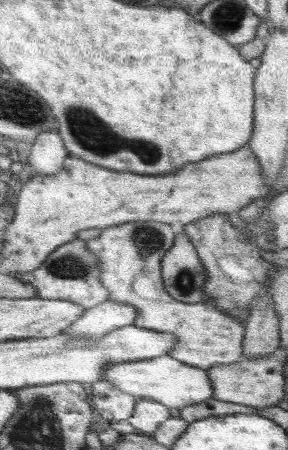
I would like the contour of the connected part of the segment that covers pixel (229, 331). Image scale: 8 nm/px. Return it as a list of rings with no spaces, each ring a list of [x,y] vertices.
[[[157,221],[121,223],[102,229],[101,234],[95,240],[86,241],[90,252],[98,257],[97,264],[102,268],[102,284],[110,290],[109,302],[121,302],[137,307],[138,318],[133,326],[169,332],[178,338],[175,348],[167,355],[183,361],[185,364],[195,365],[202,369],[217,366],[217,364],[233,364],[244,358],[244,340],[247,326],[240,320],[232,318],[225,311],[209,306],[203,302],[185,304],[174,300],[166,291],[162,280],[161,262],[167,250],[171,248],[175,240],[175,234],[171,225]]]

